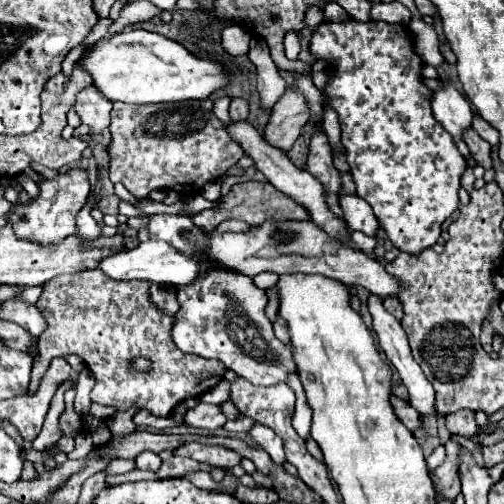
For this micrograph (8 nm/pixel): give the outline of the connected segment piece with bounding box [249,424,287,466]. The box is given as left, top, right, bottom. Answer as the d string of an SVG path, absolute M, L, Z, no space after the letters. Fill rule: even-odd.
M255 424L251 430L249 430L249 436L271 456L271 460L277 464L277 466L283 466L285 464L285 450L283 450L283 440L273 432L269 430L267 426L261 426L261 424Z

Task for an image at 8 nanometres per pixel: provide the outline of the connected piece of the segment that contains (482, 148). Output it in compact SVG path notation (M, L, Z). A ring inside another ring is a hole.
M473 128L465 130L463 140L465 140L465 144L469 146L473 158L475 158L485 170L489 170L489 168L491 168L491 158L489 158L489 150L491 150L491 146L489 146L489 142L485 142Z

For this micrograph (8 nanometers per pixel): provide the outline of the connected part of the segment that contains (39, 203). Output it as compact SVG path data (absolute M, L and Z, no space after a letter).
M71 168L67 172L59 172L55 178L43 178L39 182L39 196L31 198L27 204L15 202L11 206L11 214L7 216L13 232L19 238L29 238L35 242L61 242L67 234L77 232L77 214L85 206L87 196L91 192L91 184L87 172L83 168Z

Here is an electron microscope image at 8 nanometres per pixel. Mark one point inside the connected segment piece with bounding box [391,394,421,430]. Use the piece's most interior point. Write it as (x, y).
(405, 413)

